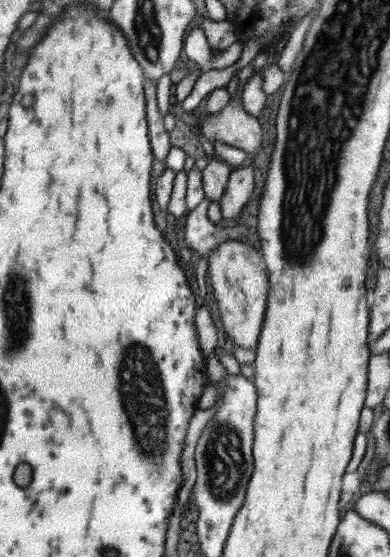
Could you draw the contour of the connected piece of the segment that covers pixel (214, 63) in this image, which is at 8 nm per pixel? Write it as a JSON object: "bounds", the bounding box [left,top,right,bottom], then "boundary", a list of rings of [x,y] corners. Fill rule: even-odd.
{"bounds":[182,27,243,71],"boundary":[[[192,27],[184,36],[182,52],[188,60],[197,64],[201,71],[212,69],[224,69],[237,60],[243,45],[239,40],[233,42],[221,54],[211,54],[210,48],[205,40],[203,30],[199,27]]]}

